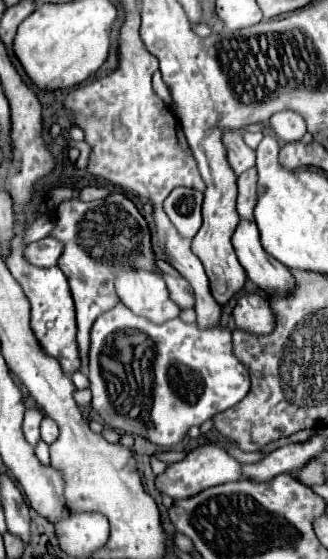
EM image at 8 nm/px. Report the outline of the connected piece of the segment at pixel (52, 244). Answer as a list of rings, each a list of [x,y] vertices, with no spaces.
[[[46,237],[46,239],[40,239],[36,243],[30,243],[24,251],[26,259],[32,263],[32,265],[38,265],[38,267],[54,267],[58,257],[62,255],[62,243],[54,237]]]

